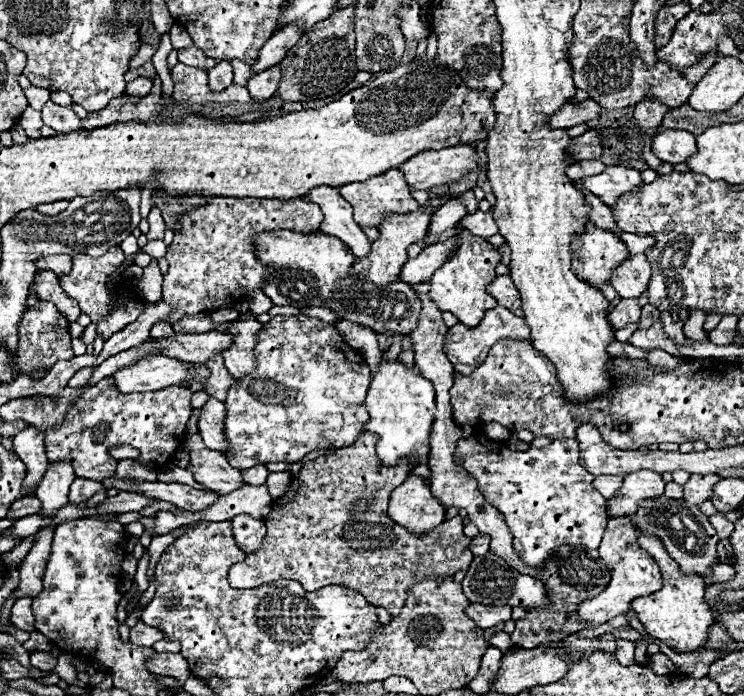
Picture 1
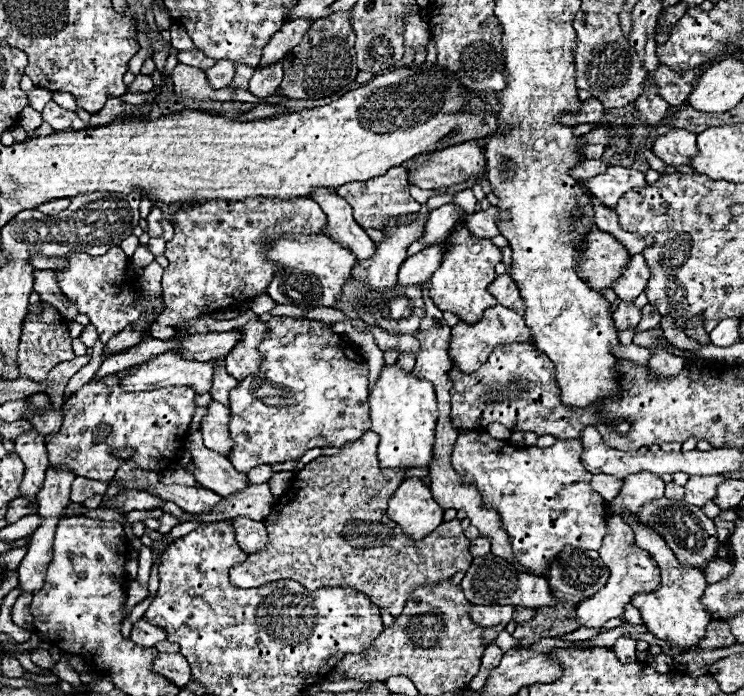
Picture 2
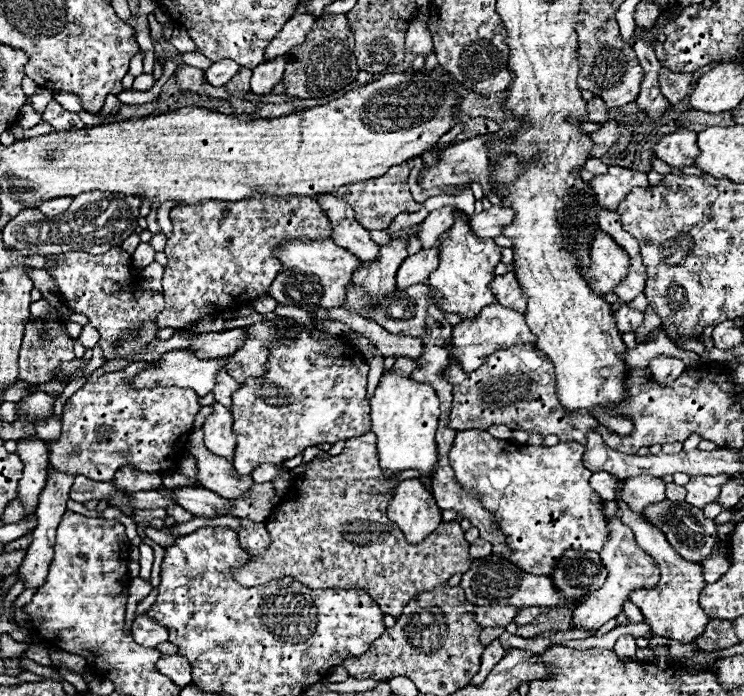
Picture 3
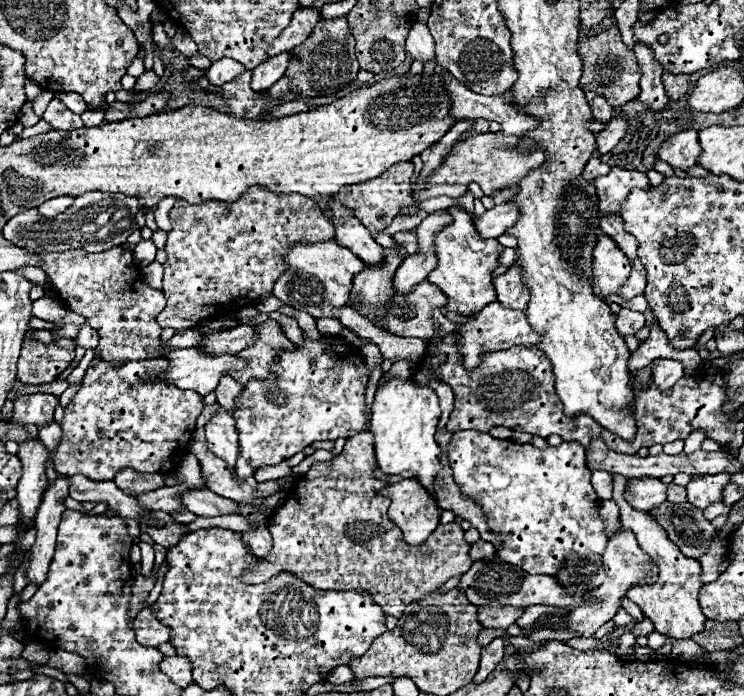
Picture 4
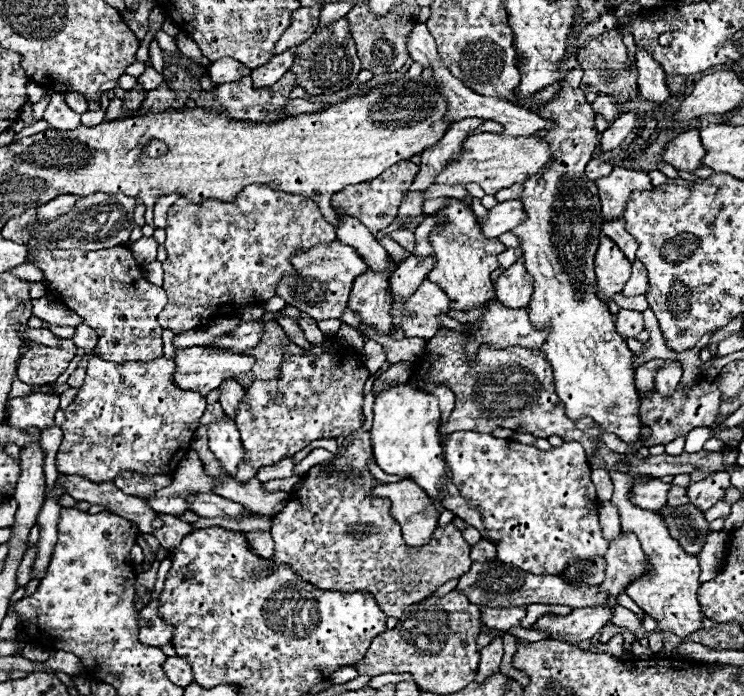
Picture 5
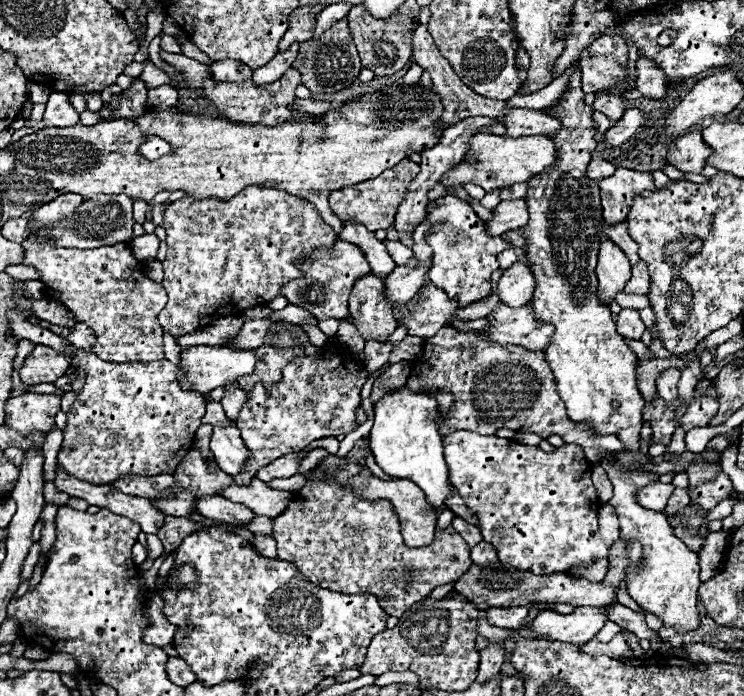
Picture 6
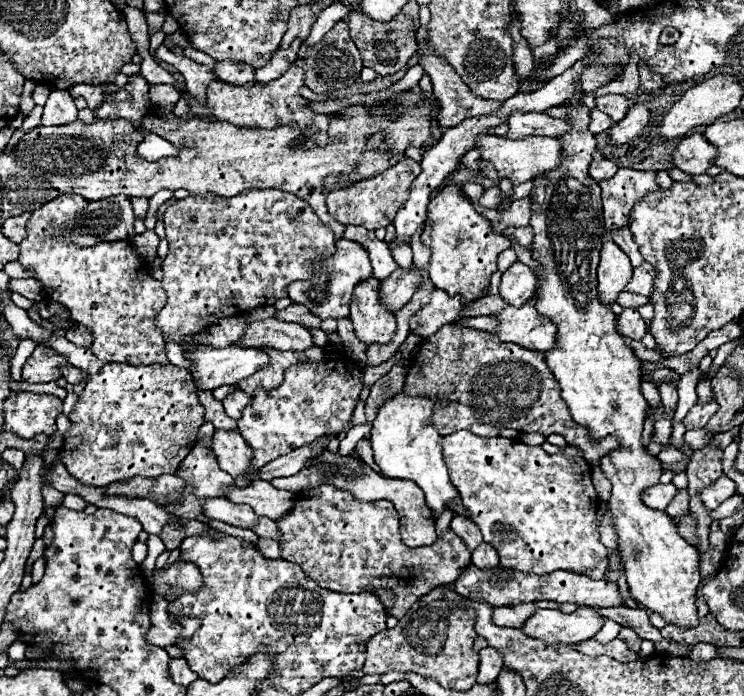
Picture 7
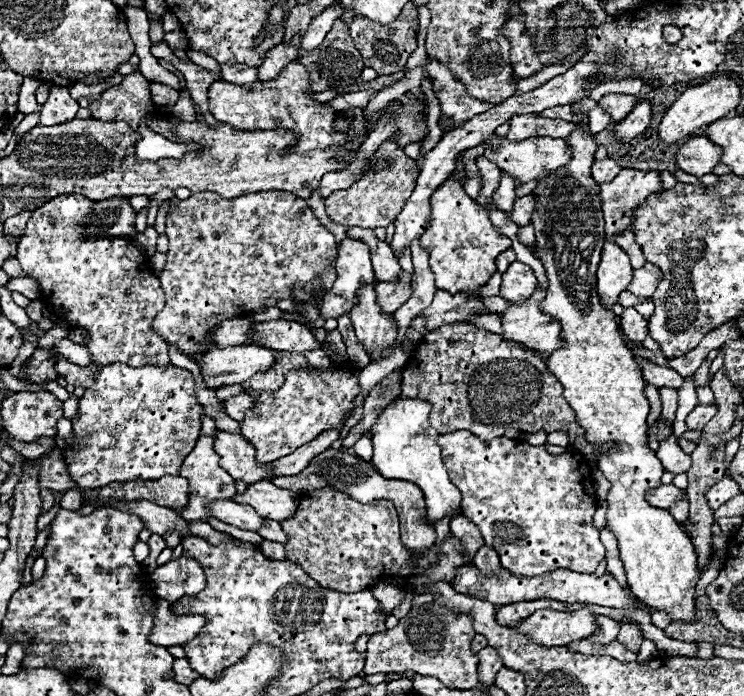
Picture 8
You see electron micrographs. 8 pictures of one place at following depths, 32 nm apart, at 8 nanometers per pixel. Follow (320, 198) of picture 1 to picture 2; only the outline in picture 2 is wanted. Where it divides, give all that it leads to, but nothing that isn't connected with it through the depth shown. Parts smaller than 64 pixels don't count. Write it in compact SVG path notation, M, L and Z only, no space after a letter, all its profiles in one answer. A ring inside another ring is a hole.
M324 188L310 194L310 198L316 200L326 214L326 218L328 218L326 232L330 238L334 238L338 244L342 244L350 252L354 252L358 260L368 260L374 256L376 244L370 240L366 230L354 222L352 208L350 208L350 204L346 204L344 198L340 198L336 192L324 190Z

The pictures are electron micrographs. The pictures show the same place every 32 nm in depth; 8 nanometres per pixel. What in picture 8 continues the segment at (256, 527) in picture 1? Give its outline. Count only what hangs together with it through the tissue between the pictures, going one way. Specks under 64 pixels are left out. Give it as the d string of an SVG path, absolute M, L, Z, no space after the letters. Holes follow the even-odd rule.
M264 540L264 544L260 546L260 552L270 560L286 560L286 550L284 550L284 544L280 542Z

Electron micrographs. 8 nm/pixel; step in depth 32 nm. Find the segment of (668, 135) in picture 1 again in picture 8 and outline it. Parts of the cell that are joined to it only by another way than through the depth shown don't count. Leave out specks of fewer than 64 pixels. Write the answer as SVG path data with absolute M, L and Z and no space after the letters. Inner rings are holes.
M698 136L684 142L684 146L680 146L676 154L676 162L680 170L696 178L702 178L706 174L712 174L712 170L720 164L720 156L722 156L722 148L710 144L706 136Z

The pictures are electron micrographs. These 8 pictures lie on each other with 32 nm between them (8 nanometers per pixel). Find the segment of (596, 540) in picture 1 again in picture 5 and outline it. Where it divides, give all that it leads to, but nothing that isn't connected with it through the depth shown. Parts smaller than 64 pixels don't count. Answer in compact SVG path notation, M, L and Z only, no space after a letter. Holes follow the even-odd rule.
M460 430L446 438L444 456L450 472L454 472L452 482L470 506L482 514L486 536L496 546L498 560L504 564L514 564L534 574L560 574L572 560L592 560L606 554L608 542L602 538L598 522L600 500L596 500L592 470L578 442L564 442L544 452L536 446L510 442L506 438Z

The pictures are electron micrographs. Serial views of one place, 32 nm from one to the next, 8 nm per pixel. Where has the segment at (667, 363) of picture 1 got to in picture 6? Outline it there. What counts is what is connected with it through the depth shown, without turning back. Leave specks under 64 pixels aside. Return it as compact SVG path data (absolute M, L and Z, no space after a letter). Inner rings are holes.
M668 368L668 370L664 370L664 374L658 376L658 380L656 380L658 394L662 400L666 400L666 404L672 404L678 398L678 390L676 390L678 380L680 380L680 370L676 370L676 368Z

